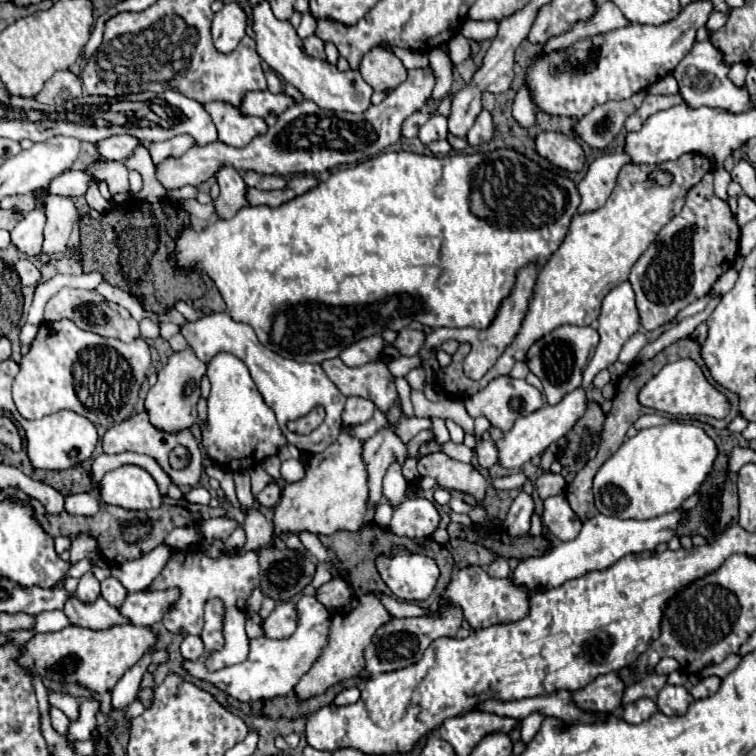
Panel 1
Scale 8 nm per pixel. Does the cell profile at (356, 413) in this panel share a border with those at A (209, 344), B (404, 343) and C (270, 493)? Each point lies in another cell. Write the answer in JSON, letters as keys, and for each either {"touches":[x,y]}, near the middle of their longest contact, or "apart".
{"A":{"touches":[342,411]},"B":"apart","C":"apart"}

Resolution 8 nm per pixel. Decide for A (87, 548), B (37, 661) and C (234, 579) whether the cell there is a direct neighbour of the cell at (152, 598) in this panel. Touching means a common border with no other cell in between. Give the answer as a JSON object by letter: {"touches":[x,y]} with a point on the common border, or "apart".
{"A":"apart","B":{"touches":[141,625]},"C":{"touches":[174,603]}}

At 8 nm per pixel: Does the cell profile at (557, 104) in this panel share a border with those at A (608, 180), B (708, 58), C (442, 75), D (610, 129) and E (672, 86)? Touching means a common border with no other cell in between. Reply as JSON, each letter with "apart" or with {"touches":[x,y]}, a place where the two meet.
{"A":"apart","B":{"touches":[684,57]},"C":"apart","D":{"touches":[610,100]},"E":{"touches":[658,80]}}

